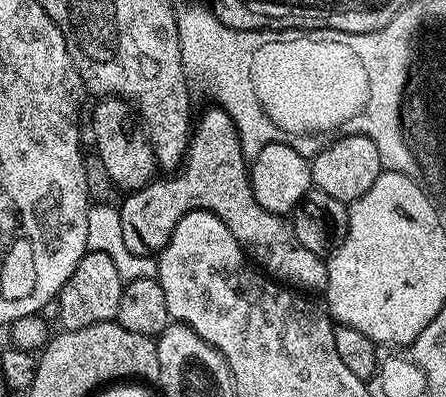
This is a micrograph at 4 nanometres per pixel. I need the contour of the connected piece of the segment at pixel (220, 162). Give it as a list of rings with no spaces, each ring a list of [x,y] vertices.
[[[220,107],[212,108],[202,115],[201,122],[199,117],[192,130],[183,168],[165,178],[154,179],[126,196],[129,198],[119,208],[123,243],[127,243],[127,248],[135,255],[153,251],[149,249],[160,251],[185,213],[206,209],[227,223],[231,235],[235,235],[245,250],[245,256],[274,281],[305,295],[324,294],[329,285],[326,258],[315,255],[315,251],[307,251],[307,247],[299,243],[292,224],[282,214],[259,207],[259,199],[255,199],[255,191],[249,182],[247,159],[241,150],[237,129]]]

